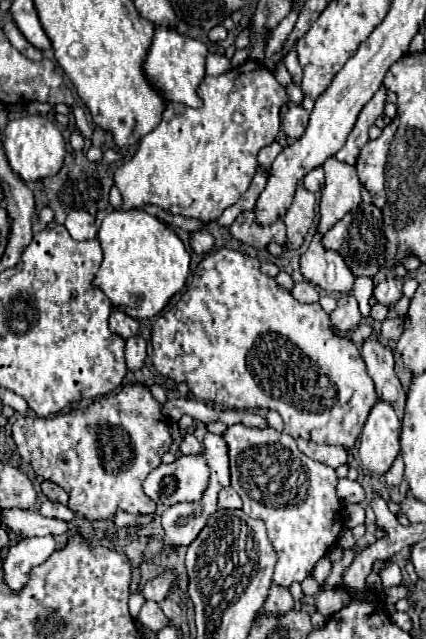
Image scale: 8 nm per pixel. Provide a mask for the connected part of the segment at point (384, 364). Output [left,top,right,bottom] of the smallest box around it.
[360,337,406,419]

